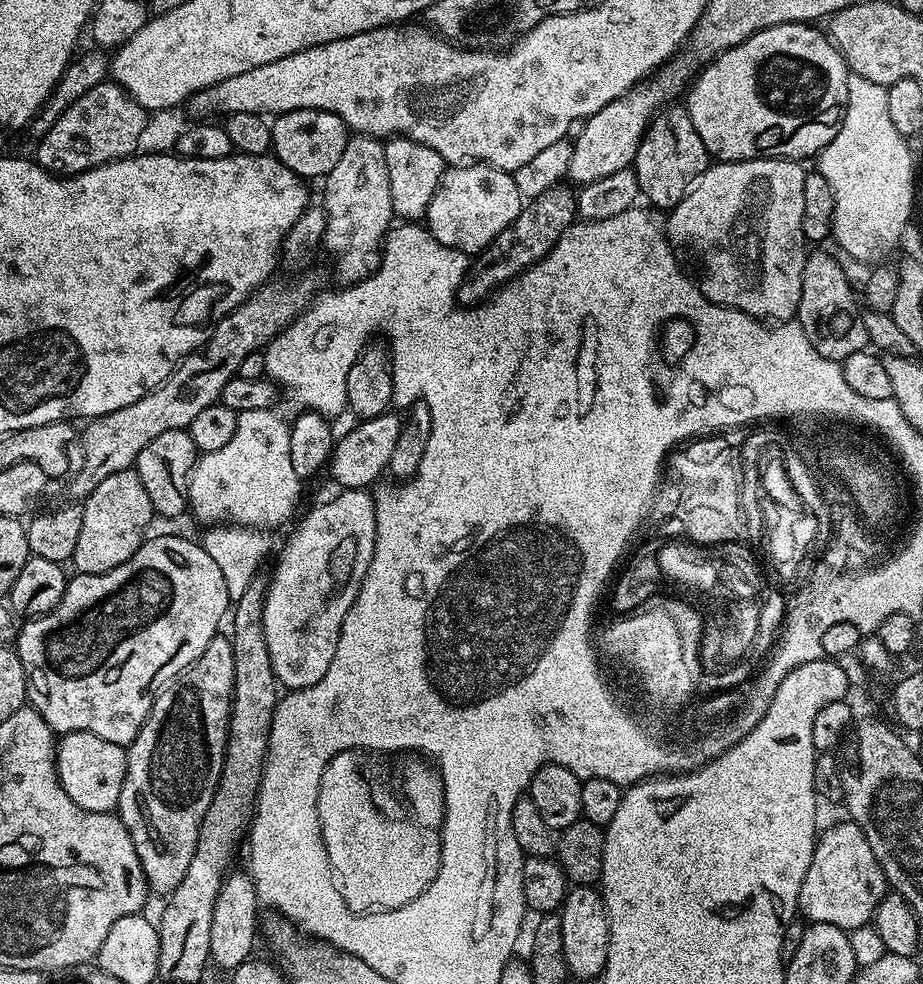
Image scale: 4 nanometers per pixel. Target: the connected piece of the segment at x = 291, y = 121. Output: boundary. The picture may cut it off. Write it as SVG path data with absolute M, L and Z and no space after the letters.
M313 108L281 112L271 121L271 126L271 151L276 159L302 178L328 176L330 170L334 170L334 165L338 163L338 158L342 158L342 150L346 150L346 142L350 135L350 129L342 122L342 118L338 118L338 114Z

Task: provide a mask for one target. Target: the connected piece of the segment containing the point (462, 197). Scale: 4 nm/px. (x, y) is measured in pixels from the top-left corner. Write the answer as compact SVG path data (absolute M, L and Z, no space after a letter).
M462 164L449 167L442 174L438 190L428 207L426 227L438 242L459 252L479 254L502 230L518 218L522 197L514 186L512 173L491 164Z

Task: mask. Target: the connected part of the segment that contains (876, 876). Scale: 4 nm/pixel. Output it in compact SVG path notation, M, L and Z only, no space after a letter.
M845 822L819 833L810 870L806 870L806 878L802 878L798 908L801 913L804 911L809 916L807 919L813 924L829 924L845 930L855 930L865 927L875 917L877 902L883 898L885 891L884 871L878 858L874 858L874 850L870 850L870 842L866 842L866 834L862 834L857 824Z

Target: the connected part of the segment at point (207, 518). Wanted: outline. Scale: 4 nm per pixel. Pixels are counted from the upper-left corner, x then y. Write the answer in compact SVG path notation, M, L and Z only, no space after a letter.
M258 409L237 413L234 437L220 450L203 453L188 478L188 506L190 512L204 526L232 526L273 530L288 521L300 502L303 481L291 465L289 425L273 409Z

